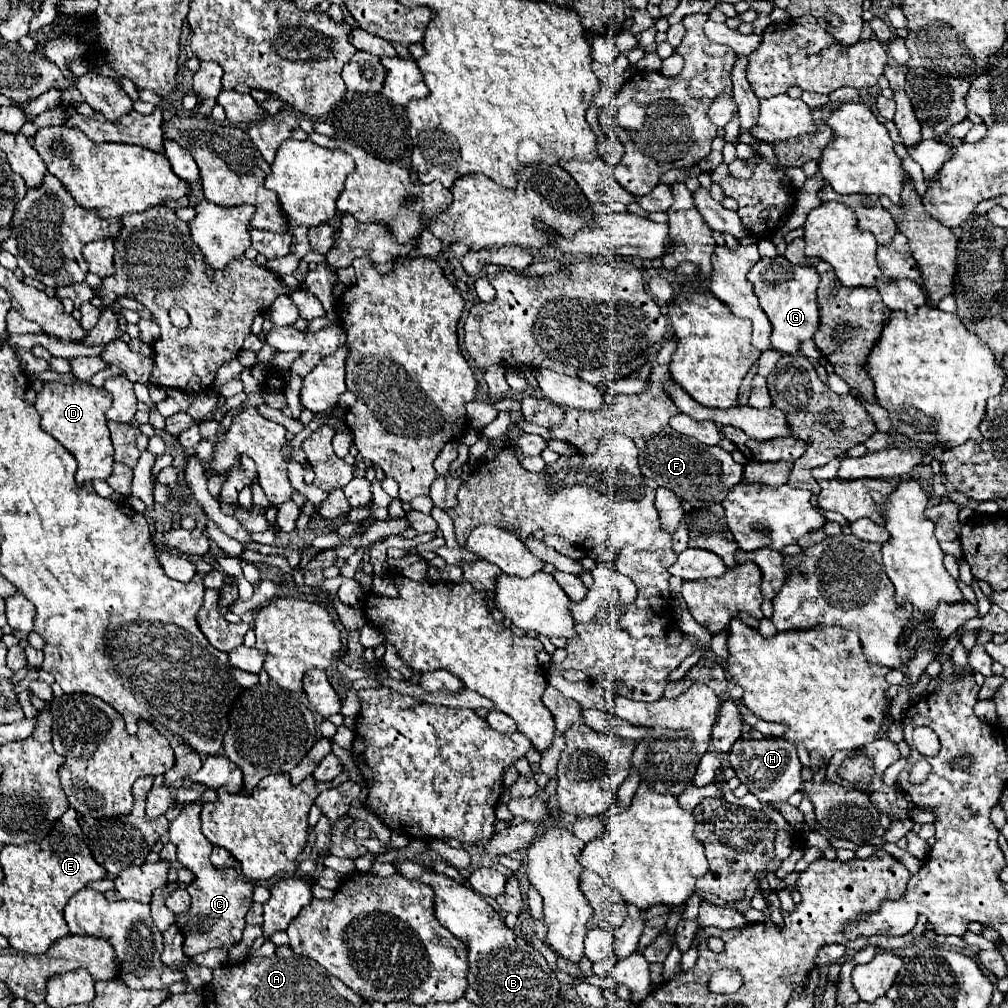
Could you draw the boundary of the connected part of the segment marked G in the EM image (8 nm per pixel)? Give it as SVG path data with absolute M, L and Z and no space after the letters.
M762 257L750 271L748 281L754 285L754 293L760 299L762 311L768 315L772 323L770 343L776 351L782 353L798 353L800 343L812 339L818 331L820 307L816 299L816 289L820 283L820 275L814 267L792 265L786 257Z

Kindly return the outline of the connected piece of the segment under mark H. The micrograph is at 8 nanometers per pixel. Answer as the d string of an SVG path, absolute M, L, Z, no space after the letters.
M758 731L744 733L730 749L730 767L736 771L736 777L748 785L762 803L786 801L792 793L800 789L800 771L802 763L796 755L796 747L782 737L764 737Z

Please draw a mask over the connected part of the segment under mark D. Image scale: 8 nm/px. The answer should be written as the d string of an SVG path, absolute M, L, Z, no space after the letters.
M86 381L78 385L62 385L62 383L48 383L36 395L36 411L40 413L42 429L48 431L60 445L64 445L78 461L76 483L92 483L96 479L108 479L112 471L112 457L114 447L110 443L110 431L106 425L106 409L112 405L112 397L104 389L94 389Z

